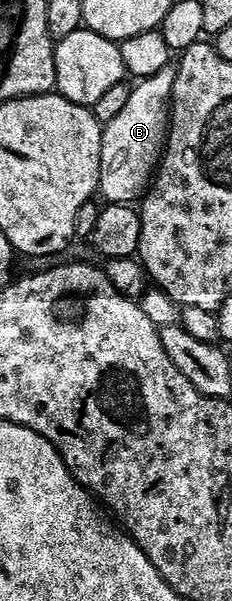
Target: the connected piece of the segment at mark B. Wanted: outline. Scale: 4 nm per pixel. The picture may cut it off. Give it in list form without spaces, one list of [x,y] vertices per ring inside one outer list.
[[[167,66],[158,74],[143,77],[128,96],[120,113],[103,125],[102,154],[100,155],[99,195],[109,204],[131,205],[145,195],[162,159],[170,123],[170,101],[176,68]]]

